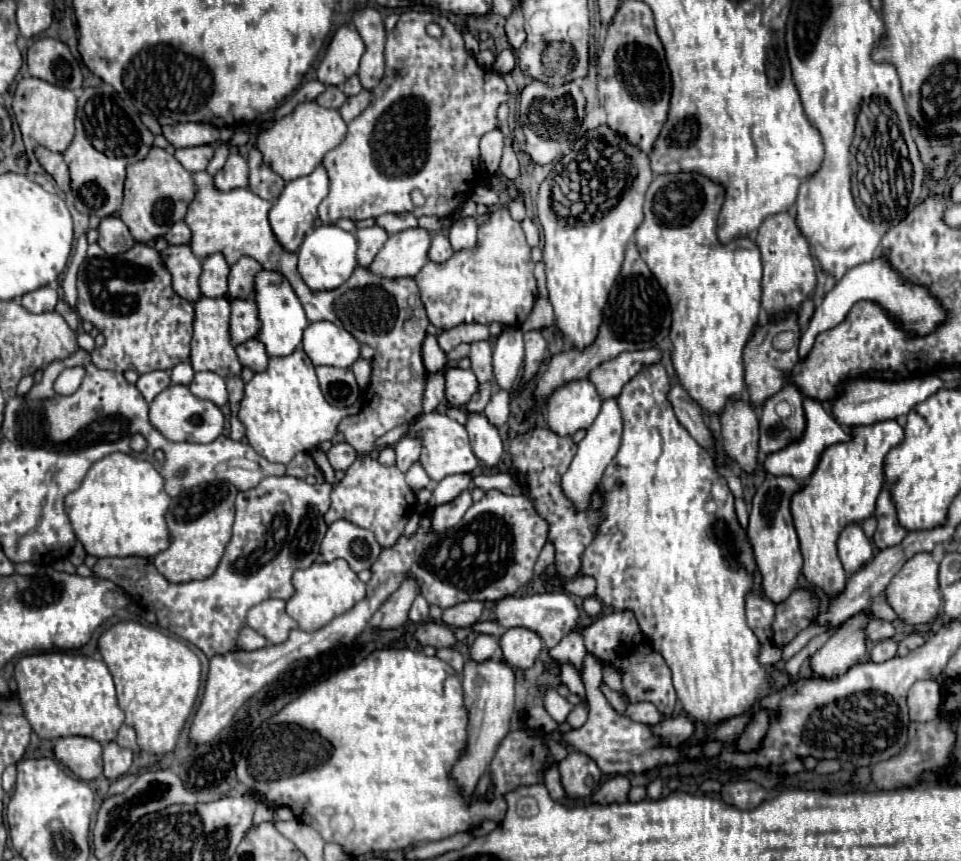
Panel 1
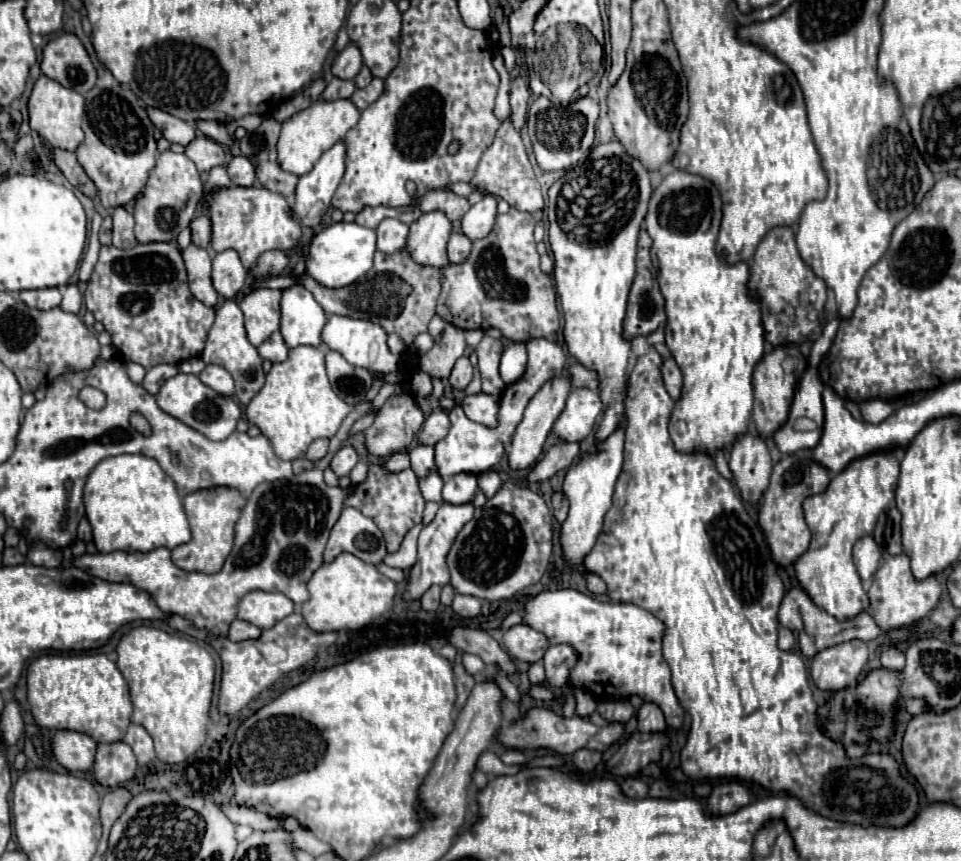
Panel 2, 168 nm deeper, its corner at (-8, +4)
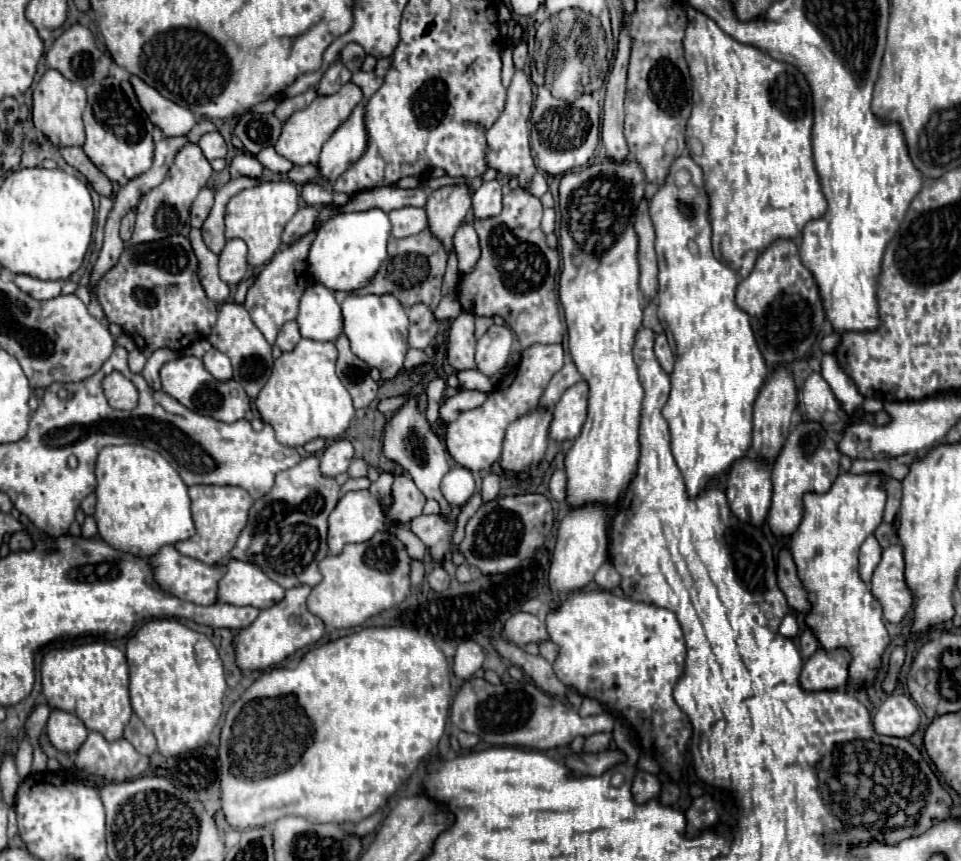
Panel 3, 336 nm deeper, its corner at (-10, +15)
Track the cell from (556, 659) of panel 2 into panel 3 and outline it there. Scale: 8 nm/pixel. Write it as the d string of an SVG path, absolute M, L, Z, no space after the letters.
M547 640L547 642L541 642L541 644L539 644L539 654L541 654L545 660L553 662L553 660L557 658L557 654L559 654L559 648L557 648L557 644L553 644L551 640Z

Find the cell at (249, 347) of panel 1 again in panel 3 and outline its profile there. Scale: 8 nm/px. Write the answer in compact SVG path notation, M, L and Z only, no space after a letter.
M289 322L289 324L285 324L285 326L281 328L275 344L285 352L285 350L293 350L299 340L301 340L301 332L299 332L297 322Z

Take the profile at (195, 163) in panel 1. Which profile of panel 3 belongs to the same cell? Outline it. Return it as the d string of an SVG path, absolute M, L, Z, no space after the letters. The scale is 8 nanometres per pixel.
M207 132L199 138L199 148L203 150L207 160L225 158L227 156L227 144L219 132Z

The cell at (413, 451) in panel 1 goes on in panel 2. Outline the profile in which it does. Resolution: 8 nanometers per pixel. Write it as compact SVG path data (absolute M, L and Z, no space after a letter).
M433 411L423 427L421 433L417 435L417 443L419 445L435 445L439 439L443 439L449 431L449 419L447 419L447 411Z

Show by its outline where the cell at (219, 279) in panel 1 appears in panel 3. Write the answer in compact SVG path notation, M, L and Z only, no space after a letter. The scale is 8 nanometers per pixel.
M227 240L219 254L219 272L227 284L239 284L247 276L247 244L243 240Z

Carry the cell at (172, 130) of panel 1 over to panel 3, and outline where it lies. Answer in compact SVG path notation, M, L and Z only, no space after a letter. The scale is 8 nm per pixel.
M131 76L131 84L141 108L145 110L149 120L161 128L165 136L185 136L195 126L191 110L163 98L155 88L147 86L137 76Z

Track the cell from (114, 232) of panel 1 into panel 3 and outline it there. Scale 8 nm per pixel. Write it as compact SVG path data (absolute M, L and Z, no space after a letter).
M131 210L131 212L127 212L125 216L123 216L123 220L121 220L121 238L127 242L129 240L129 236L131 236L131 232L133 232L133 224L135 224L135 212Z

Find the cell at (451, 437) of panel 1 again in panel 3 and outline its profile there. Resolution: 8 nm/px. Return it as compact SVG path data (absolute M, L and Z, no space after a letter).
M533 344L525 348L521 352L519 364L505 380L501 380L501 384L491 392L489 400L485 400L481 408L461 412L461 416L447 426L445 444L455 462L459 462L463 468L471 472L487 472L491 464L497 462L501 456L501 444L507 426L525 412L531 412L539 404L545 386L549 384L551 376L561 370L561 366L563 366L561 344Z

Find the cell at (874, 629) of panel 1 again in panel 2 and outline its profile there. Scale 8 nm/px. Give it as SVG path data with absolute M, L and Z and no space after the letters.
M791 589L783 597L783 603L781 603L781 609L779 609L779 623L783 627L793 629L793 631L799 633L799 645L801 645L801 653L805 657L813 657L817 651L825 649L825 647L831 647L831 645L837 645L837 643L843 643L843 641L851 641L851 639L871 641L871 639L877 639L879 635L885 633L877 625L875 617L873 615L867 615L867 613L861 613L861 615L855 615L853 619L843 619L843 621L835 619L827 611L815 607L815 603L801 589Z

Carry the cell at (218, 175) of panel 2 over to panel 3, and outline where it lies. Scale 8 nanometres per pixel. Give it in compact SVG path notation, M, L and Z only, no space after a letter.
M203 188L201 190L201 196L197 196L197 200L193 202L193 208L191 208L191 228L201 228L205 218L209 216L211 212L211 206L213 206L213 196L215 192L211 188Z

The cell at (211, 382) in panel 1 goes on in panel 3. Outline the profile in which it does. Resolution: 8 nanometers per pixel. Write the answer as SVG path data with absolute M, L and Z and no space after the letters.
M211 348L203 356L203 364L211 372L213 378L217 378L217 380L229 380L231 378L231 360L225 354L221 354L217 348Z

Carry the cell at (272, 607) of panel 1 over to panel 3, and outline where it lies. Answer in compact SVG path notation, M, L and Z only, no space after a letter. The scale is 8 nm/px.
M227 560L225 562L225 574L219 580L219 590L217 590L217 600L235 604L235 606L255 606L259 610L269 608L281 600L285 590L269 580L251 562L241 562L241 560Z

